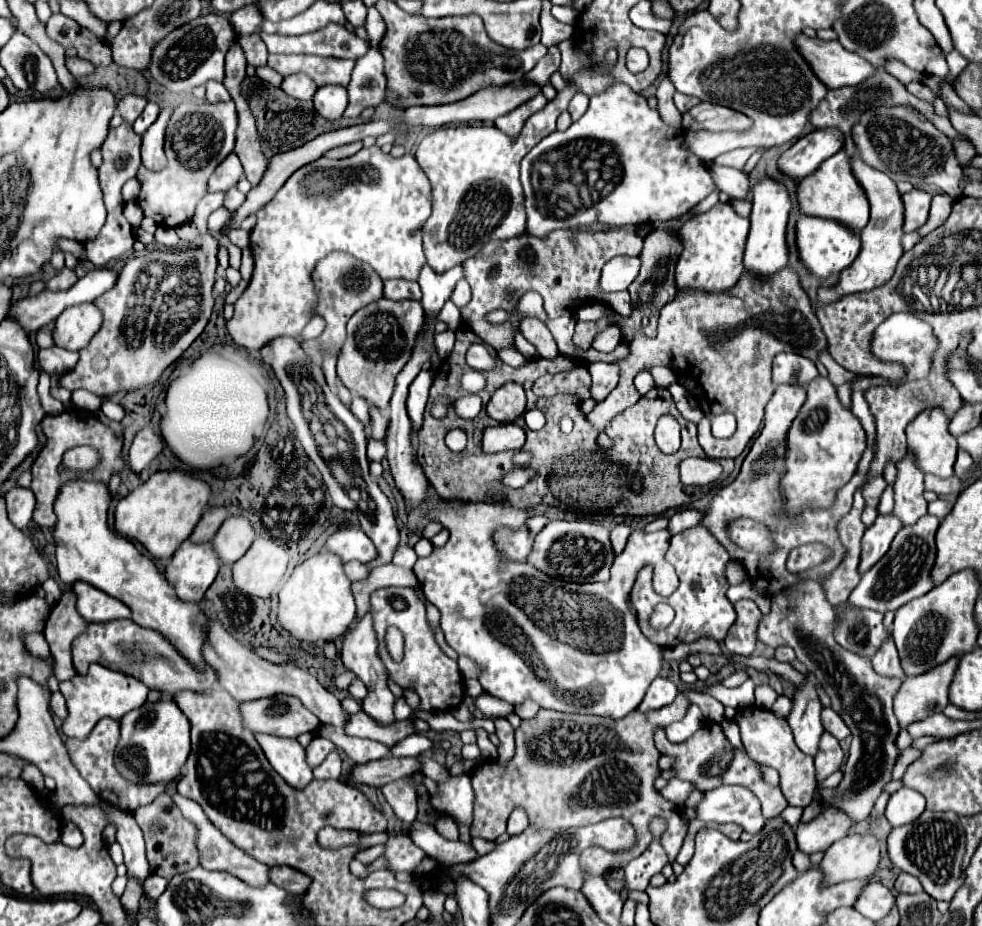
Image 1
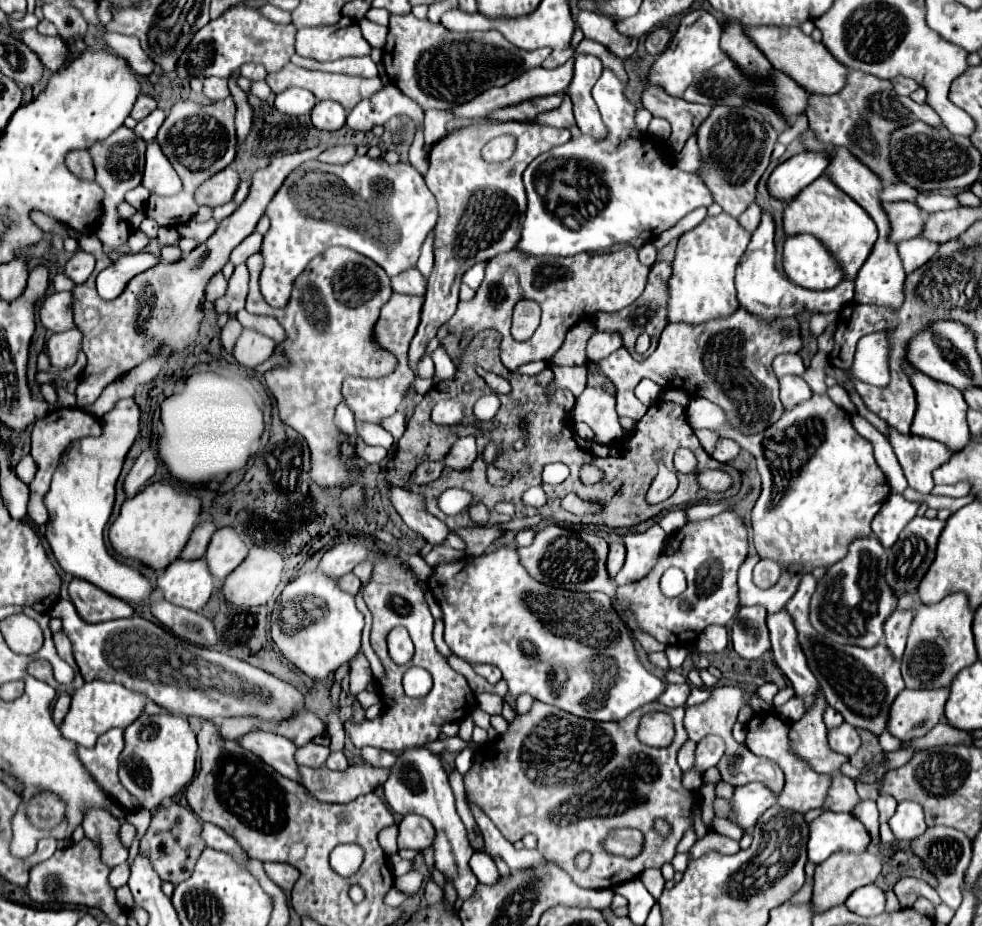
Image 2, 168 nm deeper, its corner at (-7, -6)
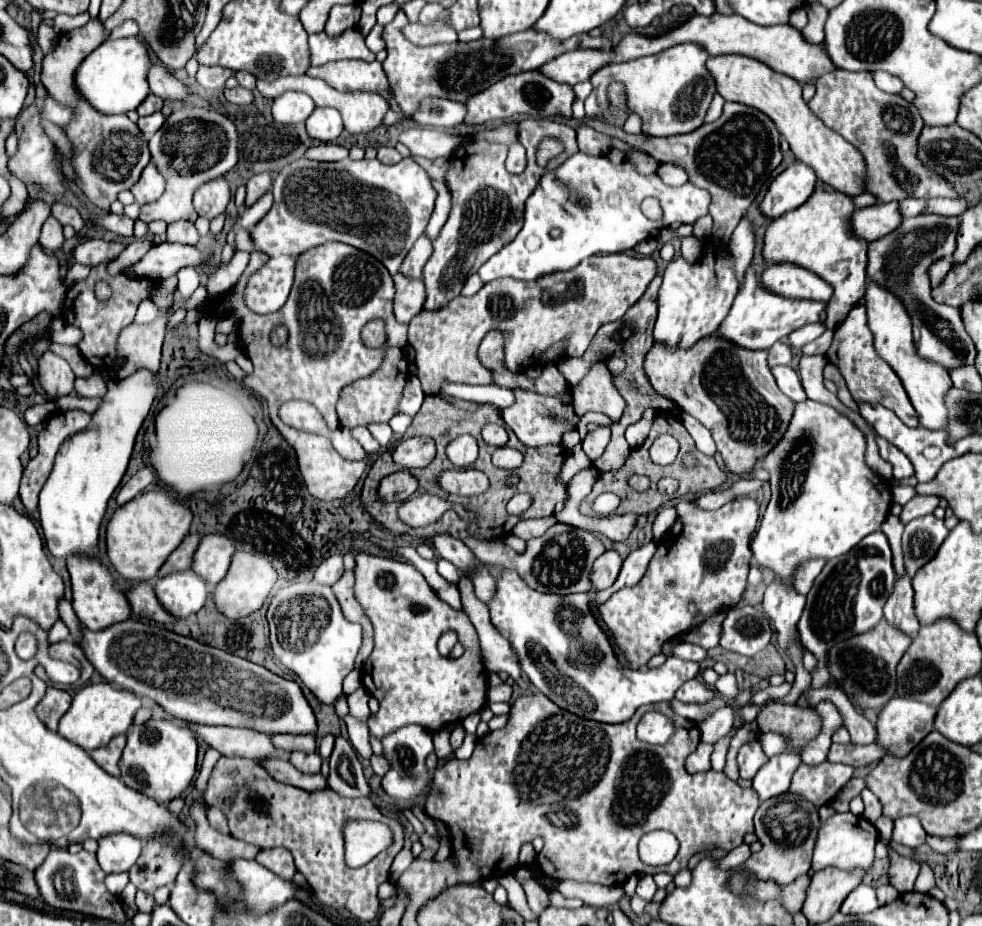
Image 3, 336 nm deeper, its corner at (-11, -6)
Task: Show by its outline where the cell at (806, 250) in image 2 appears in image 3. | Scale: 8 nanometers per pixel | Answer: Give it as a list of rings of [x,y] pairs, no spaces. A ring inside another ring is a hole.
[[[771,264],[761,274],[761,282],[765,290],[771,290],[783,298],[795,300],[817,300],[829,302],[833,290],[819,276],[803,270],[795,264]]]

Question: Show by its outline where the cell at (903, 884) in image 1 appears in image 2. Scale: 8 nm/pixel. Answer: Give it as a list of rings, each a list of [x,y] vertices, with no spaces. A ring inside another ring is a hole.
[[[901,878],[901,880],[895,884],[893,890],[895,890],[895,894],[897,894],[899,902],[901,902],[901,908],[911,908],[913,902],[915,902],[919,896],[931,900],[935,906],[941,904],[935,888],[929,886],[927,882],[919,880],[919,878]]]

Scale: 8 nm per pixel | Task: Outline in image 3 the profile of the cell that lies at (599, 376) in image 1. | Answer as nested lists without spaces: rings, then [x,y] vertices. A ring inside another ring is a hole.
[[[601,426],[599,430],[589,432],[585,436],[585,440],[583,440],[583,452],[587,454],[589,462],[595,462],[603,454],[603,450],[609,444],[609,438],[611,438],[611,430],[607,426]]]

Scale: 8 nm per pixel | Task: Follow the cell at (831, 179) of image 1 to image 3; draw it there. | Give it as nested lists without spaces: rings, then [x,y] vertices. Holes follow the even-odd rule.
[[[817,188],[803,206],[775,218],[767,226],[763,238],[761,254],[767,264],[789,262],[817,274],[819,278],[823,278],[833,286],[833,296],[827,302],[827,320],[825,320],[825,326],[829,330],[835,330],[849,314],[849,310],[855,306],[855,302],[865,294],[867,242],[851,234],[849,220],[853,210],[855,206],[849,196],[837,190]]]

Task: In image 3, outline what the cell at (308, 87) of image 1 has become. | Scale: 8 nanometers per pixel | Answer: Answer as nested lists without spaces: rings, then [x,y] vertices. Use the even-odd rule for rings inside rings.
[[[287,92],[273,100],[271,114],[277,124],[297,124],[297,122],[305,122],[311,116],[313,108],[315,104],[307,94]]]

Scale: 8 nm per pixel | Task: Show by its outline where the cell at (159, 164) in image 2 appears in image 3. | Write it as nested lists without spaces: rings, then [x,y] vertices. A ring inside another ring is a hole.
[[[149,162],[149,166],[143,170],[141,178],[131,186],[131,194],[135,196],[137,204],[147,204],[147,202],[155,202],[165,190],[165,182],[159,174],[159,170],[155,170],[155,164]]]

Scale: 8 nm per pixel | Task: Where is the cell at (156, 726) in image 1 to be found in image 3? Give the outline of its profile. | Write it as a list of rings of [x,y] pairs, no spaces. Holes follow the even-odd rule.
[[[151,718],[141,726],[131,726],[127,732],[127,746],[119,760],[121,780],[161,804],[177,798],[193,780],[197,770],[197,740],[191,730],[183,728],[171,718]]]

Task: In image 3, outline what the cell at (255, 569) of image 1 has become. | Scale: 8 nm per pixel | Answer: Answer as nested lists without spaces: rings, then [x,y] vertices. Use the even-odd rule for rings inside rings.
[[[235,552],[231,558],[231,566],[227,570],[227,576],[213,588],[215,608],[223,616],[227,616],[229,620],[245,618],[263,606],[263,602],[269,596],[275,582],[277,582],[277,572],[273,570],[271,562],[267,562],[261,554]]]

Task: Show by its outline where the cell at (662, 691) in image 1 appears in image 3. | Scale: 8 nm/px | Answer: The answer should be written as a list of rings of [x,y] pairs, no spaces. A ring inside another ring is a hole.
[[[695,678],[691,682],[685,682],[677,690],[675,698],[681,700],[681,702],[689,702],[689,704],[707,704],[709,700],[715,698],[715,692],[707,684],[699,682],[699,678]]]

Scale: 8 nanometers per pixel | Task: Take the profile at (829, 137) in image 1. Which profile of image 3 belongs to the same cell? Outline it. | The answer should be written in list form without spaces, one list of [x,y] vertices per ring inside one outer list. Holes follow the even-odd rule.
[[[795,162],[771,182],[763,202],[759,204],[759,210],[767,218],[779,218],[789,210],[799,208],[805,204],[809,194],[813,194],[815,180],[817,176],[809,166]]]

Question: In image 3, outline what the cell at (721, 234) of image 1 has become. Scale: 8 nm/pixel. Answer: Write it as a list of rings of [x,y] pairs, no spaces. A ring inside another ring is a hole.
[[[709,240],[703,250],[703,258],[699,258],[695,264],[687,264],[683,258],[669,262],[659,290],[659,316],[653,330],[653,340],[657,344],[665,344],[667,348],[687,350],[701,338],[713,336],[729,314],[735,294],[737,280],[731,268],[731,256],[723,244],[715,246]]]

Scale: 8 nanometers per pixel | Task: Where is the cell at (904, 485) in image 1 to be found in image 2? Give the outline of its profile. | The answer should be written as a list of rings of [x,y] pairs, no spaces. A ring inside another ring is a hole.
[[[895,430],[889,434],[889,442],[895,456],[905,472],[909,488],[927,496],[933,490],[933,470],[951,458],[951,452],[941,442],[931,442],[929,438],[915,438],[913,434],[903,436]]]

